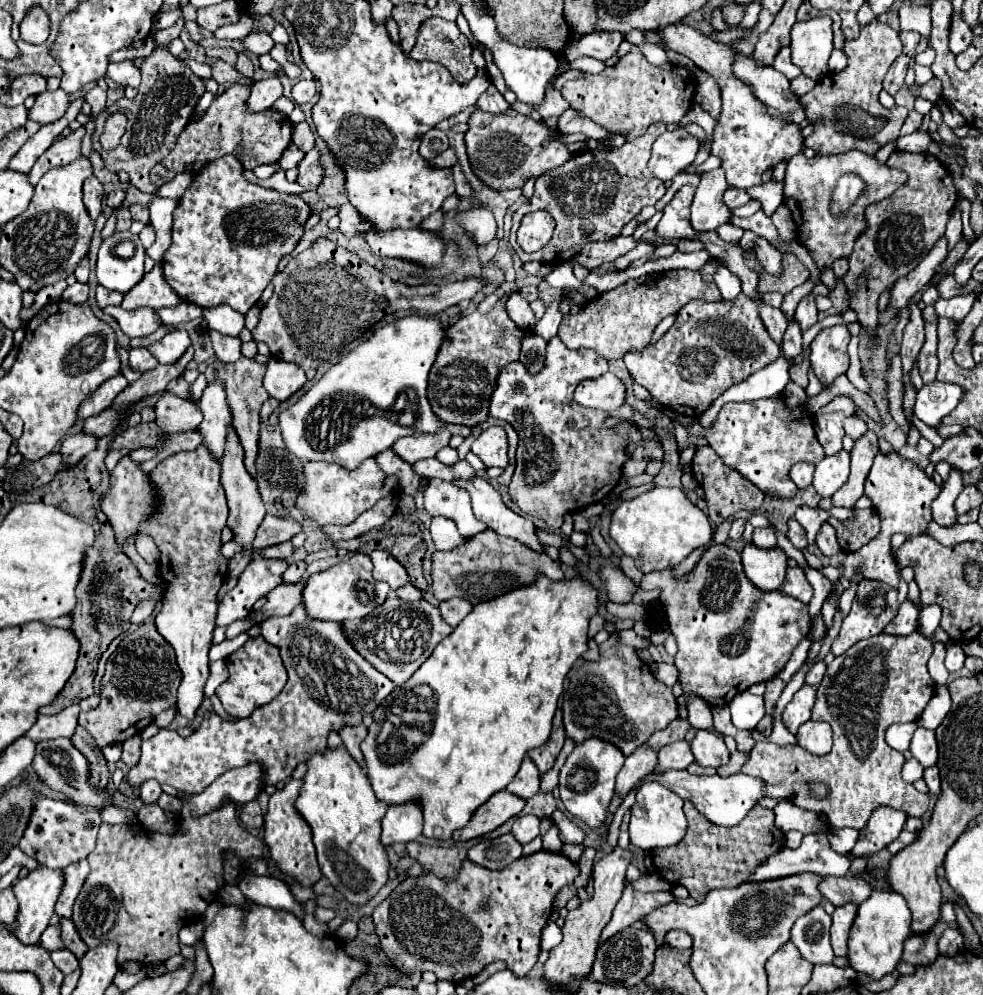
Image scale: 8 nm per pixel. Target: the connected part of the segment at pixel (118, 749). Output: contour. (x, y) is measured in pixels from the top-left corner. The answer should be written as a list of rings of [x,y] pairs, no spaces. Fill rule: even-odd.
[[[116,743],[116,745],[108,745],[108,747],[104,747],[104,749],[102,749],[104,759],[106,759],[112,767],[114,767],[114,763],[118,763],[120,753],[122,753],[122,745],[120,745],[120,743]]]

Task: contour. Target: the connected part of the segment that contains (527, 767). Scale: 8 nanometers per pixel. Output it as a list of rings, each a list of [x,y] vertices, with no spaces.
[[[526,757],[522,761],[520,771],[516,773],[516,777],[508,783],[508,791],[522,797],[522,799],[530,799],[532,795],[538,793],[538,785],[540,785],[540,773],[536,769],[536,765],[532,763],[530,757]]]

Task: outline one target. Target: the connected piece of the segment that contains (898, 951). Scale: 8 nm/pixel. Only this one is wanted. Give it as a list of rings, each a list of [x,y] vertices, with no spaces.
[[[872,891],[872,895],[858,905],[856,919],[848,935],[848,963],[854,971],[872,979],[880,979],[896,969],[902,957],[902,945],[910,935],[910,909],[902,895],[894,891]]]

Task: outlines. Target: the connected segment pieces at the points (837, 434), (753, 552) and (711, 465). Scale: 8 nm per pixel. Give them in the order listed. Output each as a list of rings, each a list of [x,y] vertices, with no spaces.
[[[846,395],[834,397],[826,407],[822,407],[818,413],[814,413],[814,431],[818,437],[818,443],[822,445],[826,455],[838,453],[842,449],[842,437],[844,437],[844,427],[842,421],[850,415],[854,415],[858,407],[854,401]]]
[[[748,543],[742,551],[742,567],[754,587],[760,591],[778,591],[786,575],[786,555],[780,547],[758,549]]]
[[[698,447],[690,469],[696,481],[700,483],[700,487],[704,489],[704,499],[708,503],[708,519],[716,527],[738,511],[758,509],[764,501],[764,493],[758,487],[752,487],[752,483],[748,483],[748,479],[744,479],[738,471],[732,471],[732,467],[724,465],[724,461],[712,451],[712,447]]]

